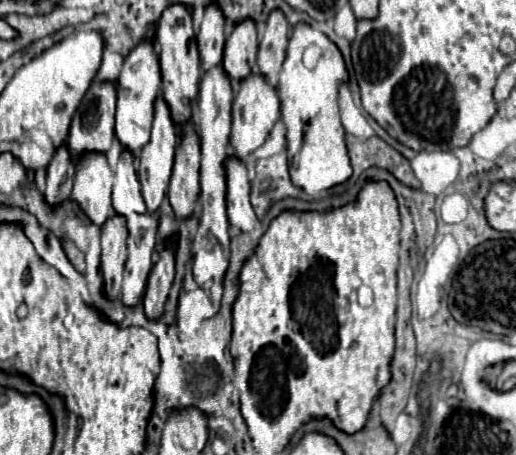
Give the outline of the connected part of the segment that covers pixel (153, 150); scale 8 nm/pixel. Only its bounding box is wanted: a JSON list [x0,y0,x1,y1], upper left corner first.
[139,97,177,197]

